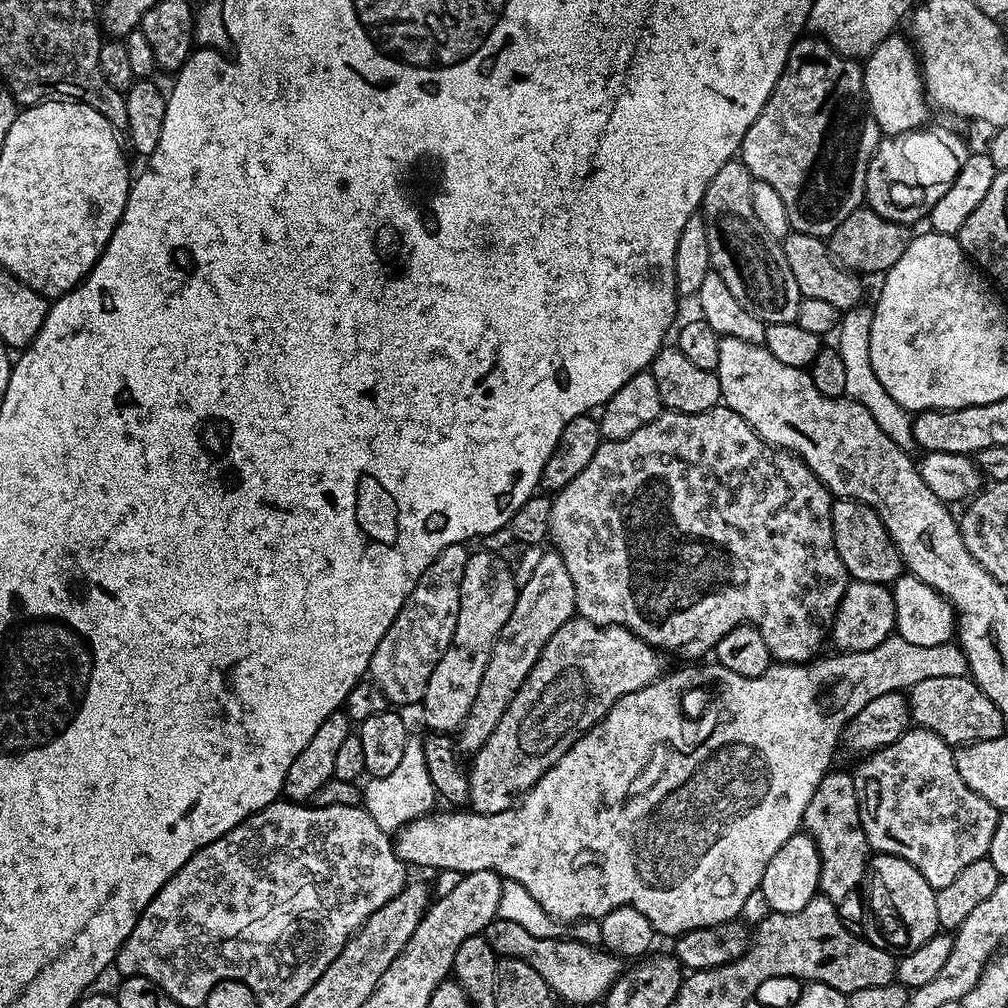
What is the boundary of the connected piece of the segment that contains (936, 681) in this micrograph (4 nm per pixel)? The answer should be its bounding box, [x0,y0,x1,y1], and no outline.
[907,676,1006,746]

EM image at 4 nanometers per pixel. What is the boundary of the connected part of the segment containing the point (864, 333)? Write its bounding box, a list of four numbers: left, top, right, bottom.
[838,306,916,450]

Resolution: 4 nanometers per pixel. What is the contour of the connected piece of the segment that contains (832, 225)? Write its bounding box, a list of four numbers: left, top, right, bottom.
[738,34,881,238]

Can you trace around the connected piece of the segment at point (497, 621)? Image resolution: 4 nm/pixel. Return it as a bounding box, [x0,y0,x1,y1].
[422,551,517,734]

